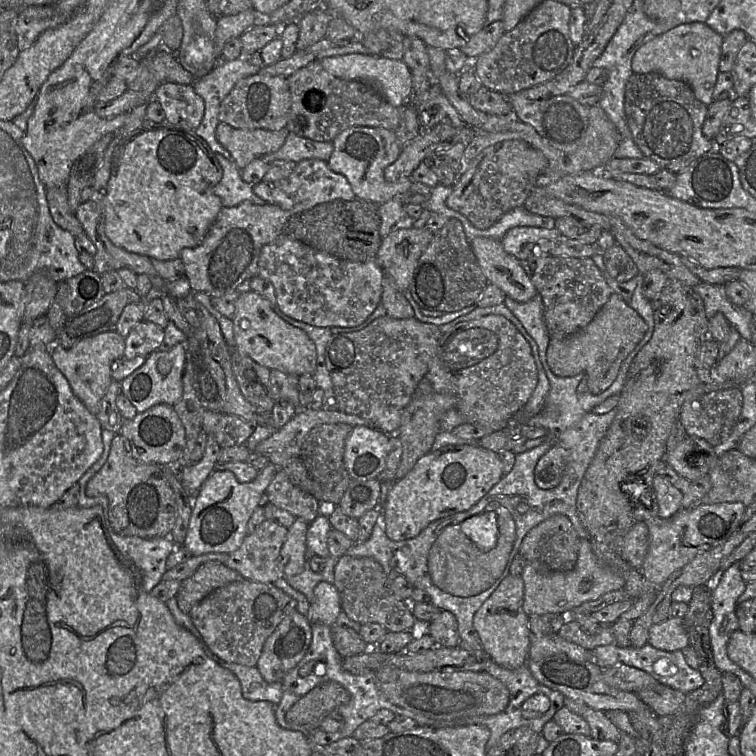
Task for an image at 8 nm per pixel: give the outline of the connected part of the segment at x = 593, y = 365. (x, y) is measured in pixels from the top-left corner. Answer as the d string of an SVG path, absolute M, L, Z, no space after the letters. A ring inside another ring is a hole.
M613 293L588 326L564 339L551 339L547 362L551 371L559 377L585 373L589 392L599 395L615 381L622 363L646 332L647 324L643 318L619 294Z

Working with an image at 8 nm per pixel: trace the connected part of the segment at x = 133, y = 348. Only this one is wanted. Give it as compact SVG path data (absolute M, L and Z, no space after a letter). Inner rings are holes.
M142 320L134 326L125 338L124 359L133 359L137 356L147 357L158 350L164 341L164 329L157 324Z

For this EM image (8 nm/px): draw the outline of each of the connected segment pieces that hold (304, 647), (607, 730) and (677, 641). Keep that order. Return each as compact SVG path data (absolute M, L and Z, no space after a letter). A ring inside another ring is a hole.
M297 610L287 615L266 640L257 663L267 683L282 682L285 674L295 668L306 654L312 641L312 624Z
M565 697L564 705L570 711L580 715L588 722L591 730L590 737L596 740L619 742L622 732L611 722L605 712L596 710L568 697Z
M669 617L650 628L648 643L663 651L683 650L689 646L689 638L683 619Z

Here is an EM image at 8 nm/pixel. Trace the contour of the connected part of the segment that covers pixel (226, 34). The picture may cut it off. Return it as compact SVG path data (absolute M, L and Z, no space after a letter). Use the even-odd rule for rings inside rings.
M253 9L241 12L237 15L220 15L216 24L216 53L221 61L221 52L224 45L233 38L241 37L246 31L262 21L261 17Z

